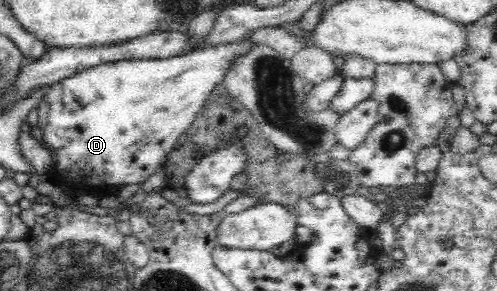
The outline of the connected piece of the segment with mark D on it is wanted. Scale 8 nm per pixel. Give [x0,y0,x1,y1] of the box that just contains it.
[37,39,255,197]

